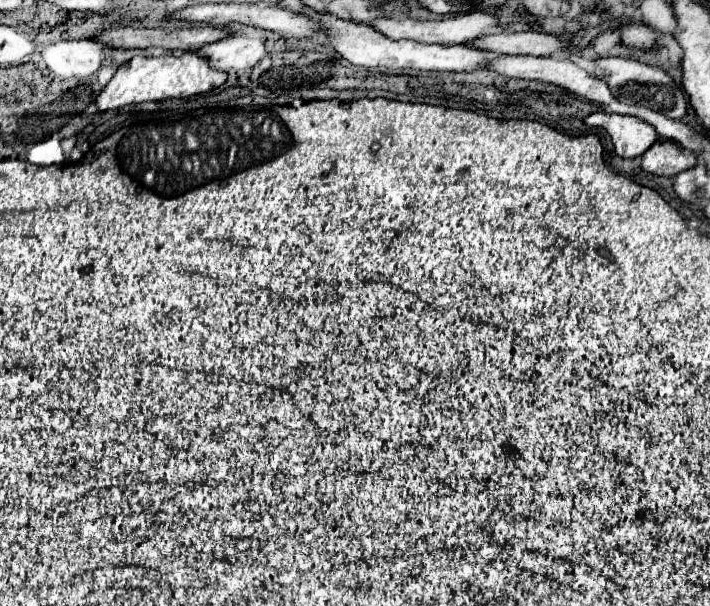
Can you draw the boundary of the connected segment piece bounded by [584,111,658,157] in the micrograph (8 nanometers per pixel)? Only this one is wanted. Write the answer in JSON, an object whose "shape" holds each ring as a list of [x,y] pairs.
{"shape":[[[598,111],[588,115],[584,123],[606,129],[612,137],[616,153],[622,157],[638,157],[658,141],[656,129],[652,129],[646,121],[630,115]]]}

